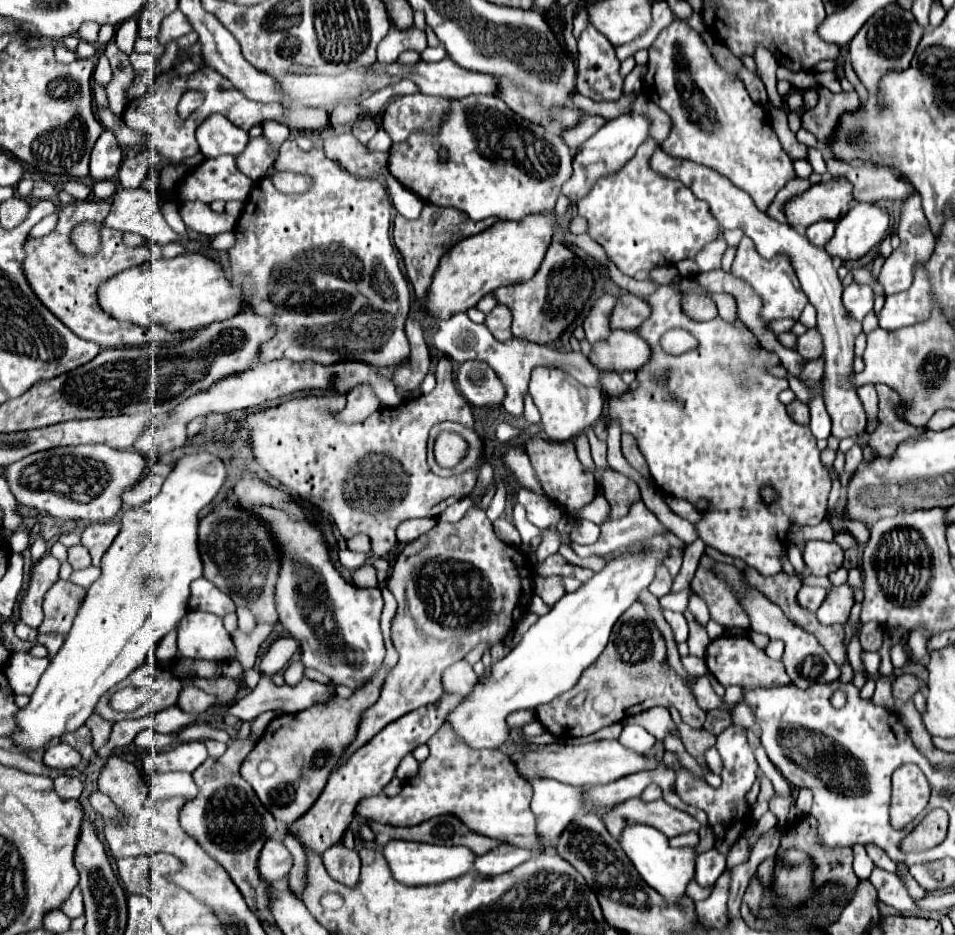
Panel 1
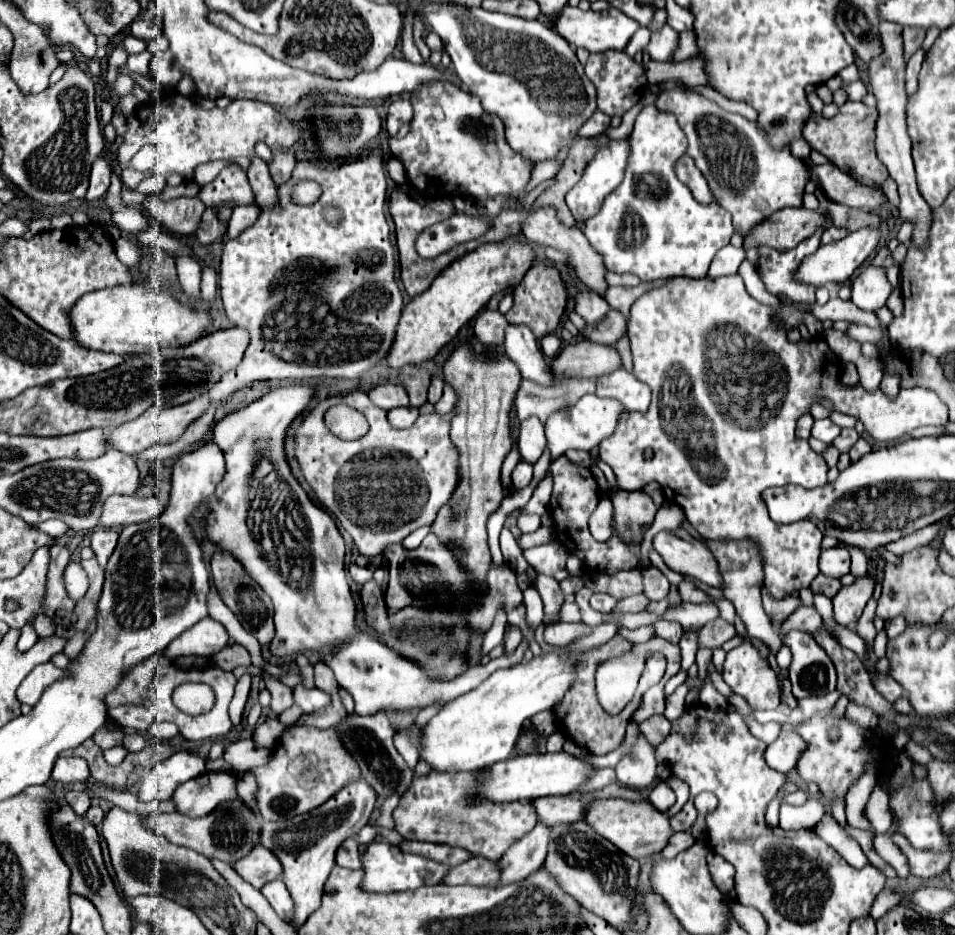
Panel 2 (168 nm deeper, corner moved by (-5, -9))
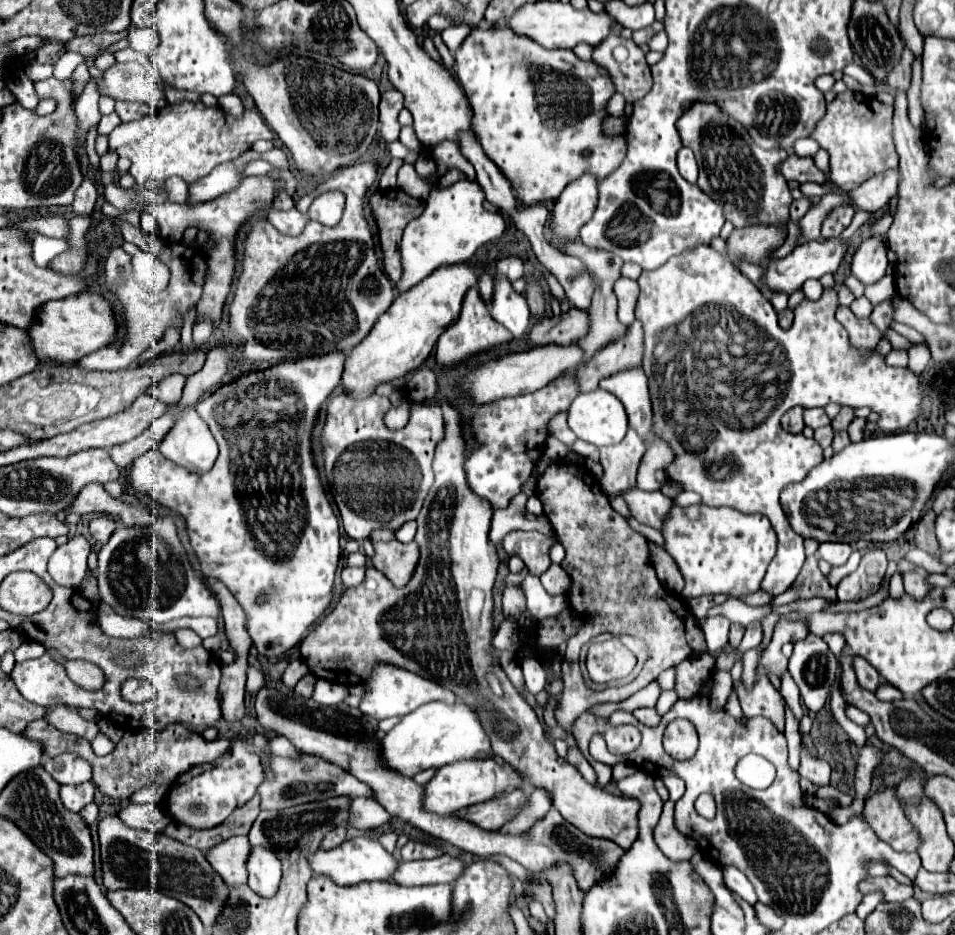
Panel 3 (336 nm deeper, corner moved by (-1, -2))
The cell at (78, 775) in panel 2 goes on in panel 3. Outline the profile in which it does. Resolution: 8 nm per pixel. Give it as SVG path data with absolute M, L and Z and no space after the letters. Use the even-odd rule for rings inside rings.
M60 754L56 758L48 758L42 766L58 784L82 784L92 778L90 764L76 754Z

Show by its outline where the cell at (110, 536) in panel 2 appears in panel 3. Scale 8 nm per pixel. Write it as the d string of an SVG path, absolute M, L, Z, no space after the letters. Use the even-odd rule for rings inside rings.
M98 516L98 518L90 520L90 536L96 542L106 544L108 538L110 538L110 534L116 530L116 526L118 526L118 522L114 518L110 518L110 516Z

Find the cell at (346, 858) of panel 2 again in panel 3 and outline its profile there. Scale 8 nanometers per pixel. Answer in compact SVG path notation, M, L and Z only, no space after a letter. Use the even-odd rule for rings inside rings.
M334 828L330 834L326 834L326 838L324 838L324 842L322 842L322 848L326 848L326 850L330 850L330 848L336 848L336 846L340 846L342 842L346 840L346 828Z

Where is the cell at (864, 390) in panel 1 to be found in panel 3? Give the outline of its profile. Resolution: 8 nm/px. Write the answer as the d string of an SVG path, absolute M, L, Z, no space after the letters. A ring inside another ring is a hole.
M840 306L836 310L836 320L846 328L848 336L850 336L850 346L854 346L858 352L868 354L870 350L876 348L880 336L880 330L876 326L870 324L870 320L858 320L848 308Z

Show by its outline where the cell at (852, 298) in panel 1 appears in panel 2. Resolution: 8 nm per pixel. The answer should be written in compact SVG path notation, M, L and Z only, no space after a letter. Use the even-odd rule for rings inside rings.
M870 263L852 283L852 301L864 311L874 311L886 305L892 289L894 287L886 277L886 269Z

